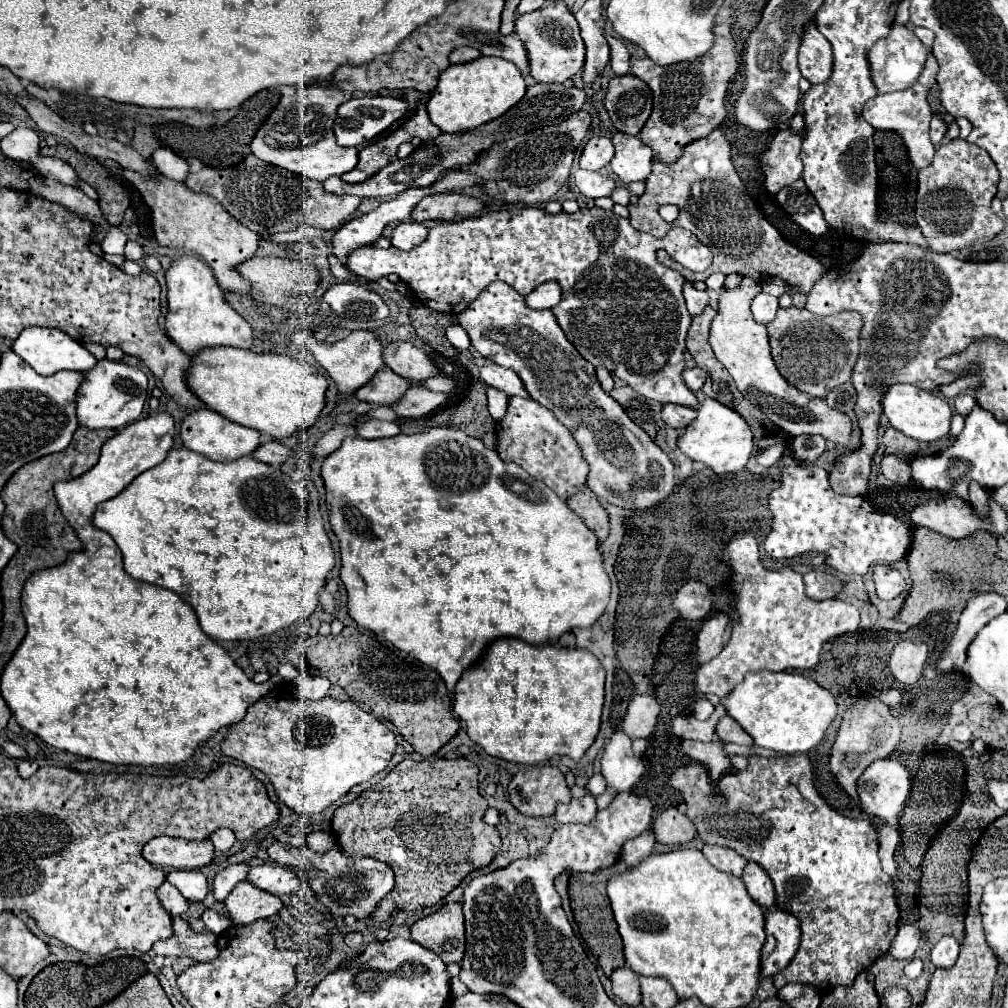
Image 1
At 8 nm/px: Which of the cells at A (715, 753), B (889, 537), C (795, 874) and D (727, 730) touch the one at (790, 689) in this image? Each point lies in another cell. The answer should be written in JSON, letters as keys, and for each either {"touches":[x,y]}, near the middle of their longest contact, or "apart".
{"A":"apart","B":"apart","C":{"touches":[796,753]},"D":{"touches":[741,727]}}

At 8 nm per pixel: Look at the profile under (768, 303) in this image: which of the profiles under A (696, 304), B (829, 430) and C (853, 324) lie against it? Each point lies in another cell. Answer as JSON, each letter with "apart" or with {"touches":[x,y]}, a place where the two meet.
{"A":"apart","B":{"touches":[751,311]},"C":{"touches":[774,317]}}

